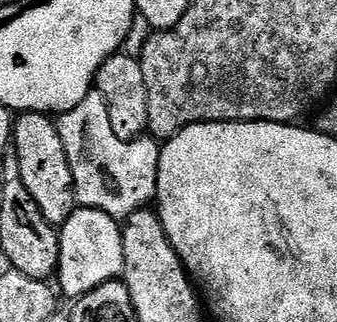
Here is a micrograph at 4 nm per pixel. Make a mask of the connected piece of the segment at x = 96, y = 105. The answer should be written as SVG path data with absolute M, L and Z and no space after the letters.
M98 94L86 96L76 108L62 113L57 123L61 142L65 142L65 154L69 158L69 166L73 170L75 203L78 207L101 210L111 215L113 219L123 222L138 208L148 207L154 201L157 190L160 145L151 138L138 140L117 138L117 134L113 134L113 126L109 123L109 110L102 96Z

